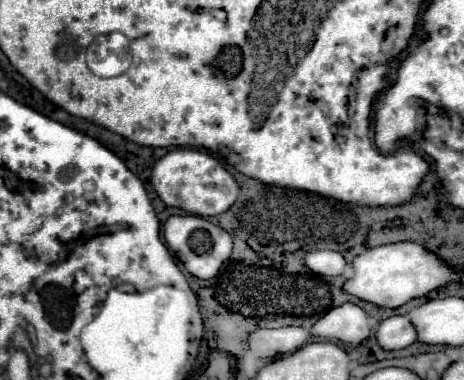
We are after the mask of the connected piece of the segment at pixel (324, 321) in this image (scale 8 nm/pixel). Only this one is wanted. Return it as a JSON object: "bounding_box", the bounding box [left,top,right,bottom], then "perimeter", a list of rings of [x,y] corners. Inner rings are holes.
{"bounding_box":[309,303,369,345],"perimeter":[[[343,303],[325,313],[309,329],[309,335],[317,339],[337,339],[345,345],[359,345],[369,337],[369,315],[353,303]]]}

